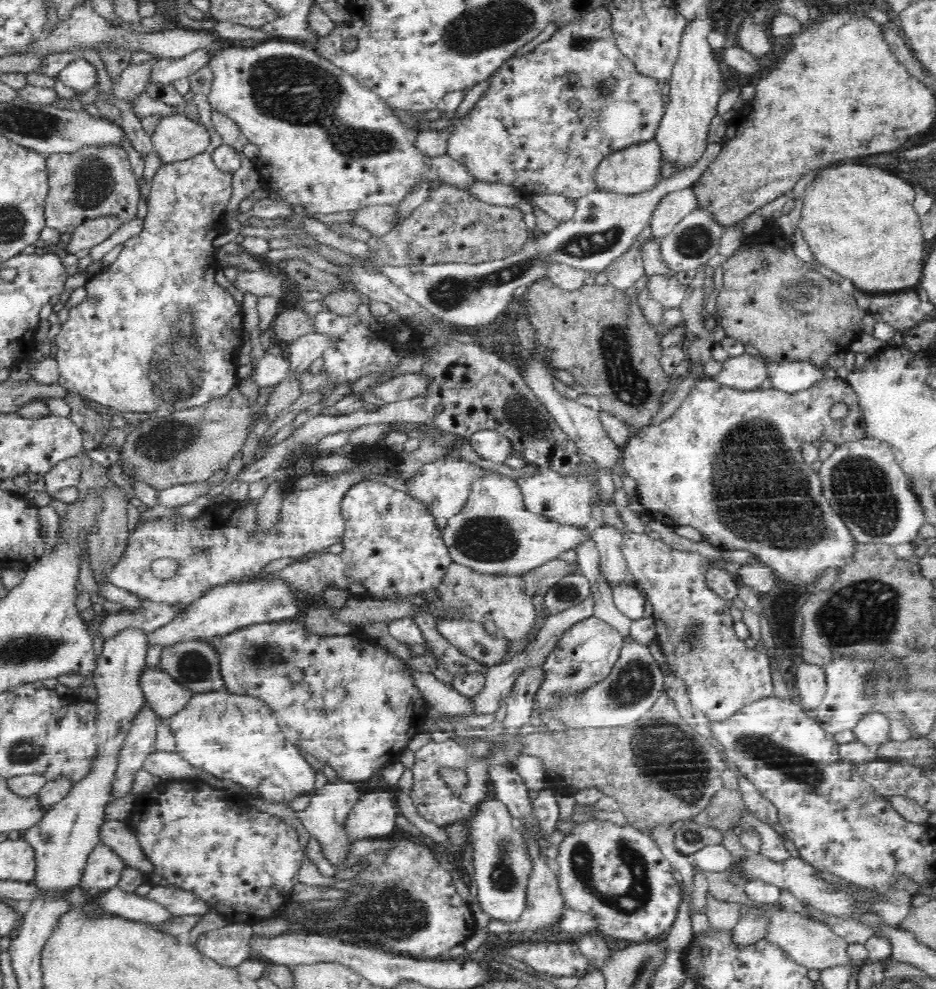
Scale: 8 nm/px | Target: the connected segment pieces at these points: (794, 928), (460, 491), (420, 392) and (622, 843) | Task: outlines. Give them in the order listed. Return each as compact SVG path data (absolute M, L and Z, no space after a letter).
M741 905L739 916L741 912L753 912L753 914L764 912L765 916L769 916L768 934L765 938L781 947L786 954L806 968L824 970L824 968L830 968L830 966L848 965L847 947L849 944L834 934L828 925L820 921L813 921L785 908L774 910Z
M457 455L452 457L441 457L430 464L424 464L414 475L414 480L409 482L404 489L414 498L427 504L427 509L434 518L452 518L455 514L462 512L466 499L472 486L474 476L478 476L483 469L476 464L465 462Z
M423 373L397 375L368 390L386 404L396 403L424 396L430 390L430 379Z
M588 820L579 823L557 848L555 858L562 904L566 908L586 913L594 921L596 937L608 941L630 942L641 945L664 938L678 918L678 908L683 904L682 884L672 878L672 866L650 836L642 834L630 824L617 826L608 820Z

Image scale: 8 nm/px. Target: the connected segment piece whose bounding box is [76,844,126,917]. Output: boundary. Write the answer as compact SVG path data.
M103 844L99 845L94 851L90 853L84 875L82 876L79 885L80 889L82 889L82 893L86 895L86 898L84 898L86 904L78 904L76 909L78 909L80 913L84 913L86 917L95 917L100 915L116 916L116 914L110 914L106 912L105 908L102 908L99 905L99 896L102 896L102 893L108 892L108 889L118 887L118 882L121 879L122 871L125 868L125 863L121 860L120 856L116 854L116 851L112 850L110 846Z

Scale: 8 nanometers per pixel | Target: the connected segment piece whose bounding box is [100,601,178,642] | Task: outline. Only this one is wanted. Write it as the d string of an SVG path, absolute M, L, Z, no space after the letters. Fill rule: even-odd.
M146 601L136 610L123 609L117 614L110 613L100 626L100 634L106 642L126 629L136 628L145 633L151 633L166 623L172 622L177 614L178 610L175 606Z

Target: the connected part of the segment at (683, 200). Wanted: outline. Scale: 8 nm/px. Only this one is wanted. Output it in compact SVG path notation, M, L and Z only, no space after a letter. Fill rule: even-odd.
M692 187L668 192L658 203L649 225L653 236L662 239L674 230L674 227L697 207L697 195Z

